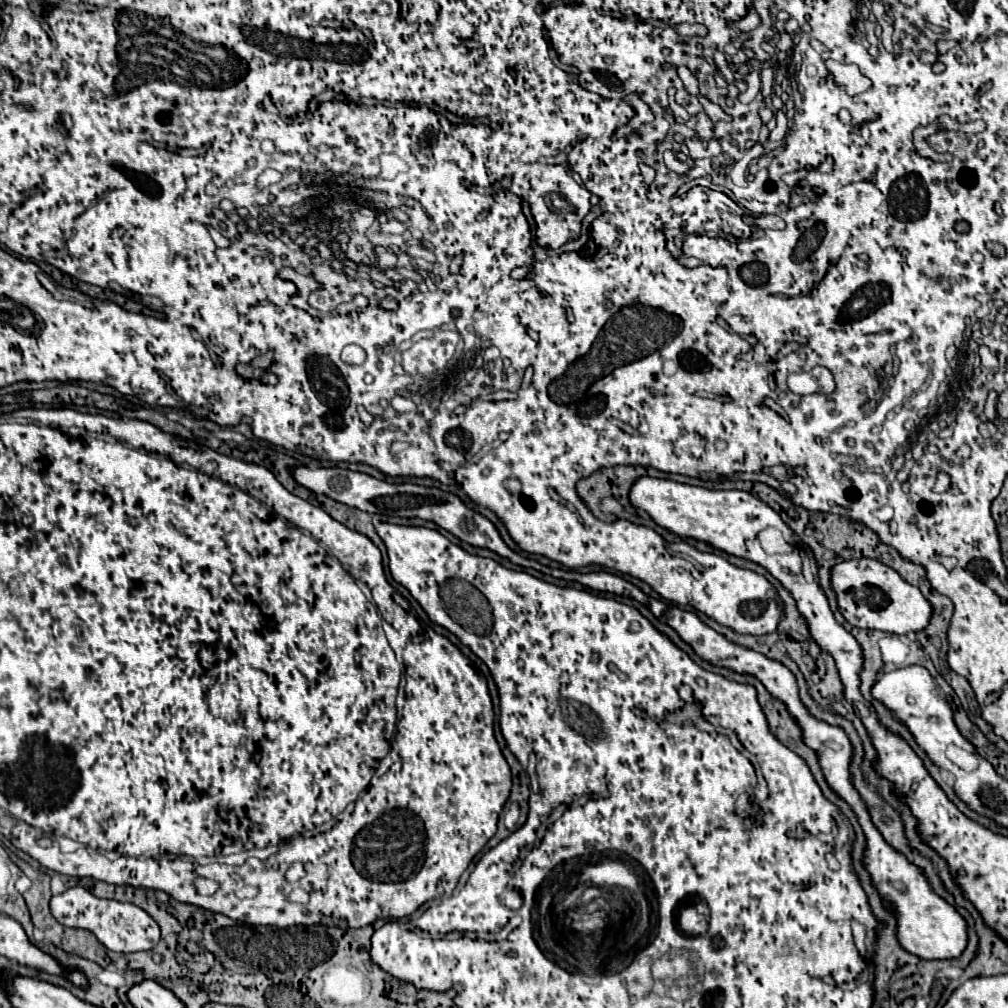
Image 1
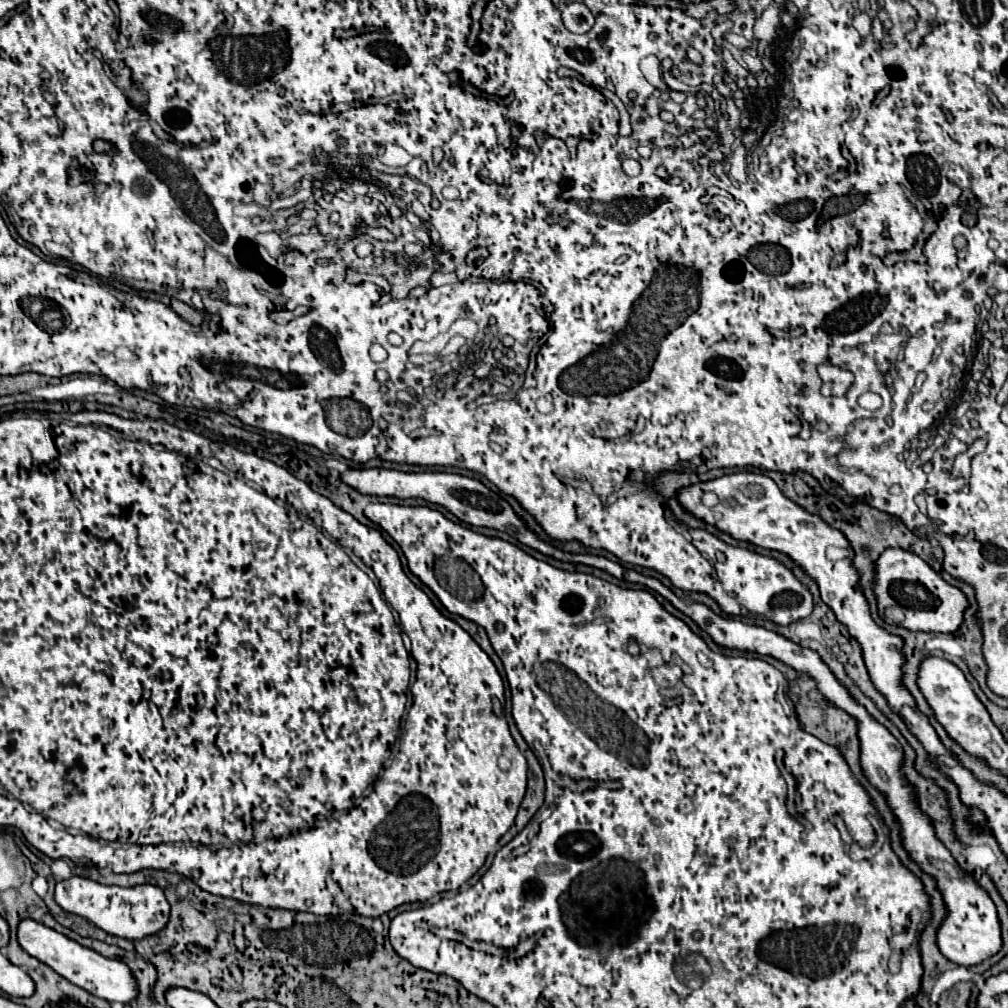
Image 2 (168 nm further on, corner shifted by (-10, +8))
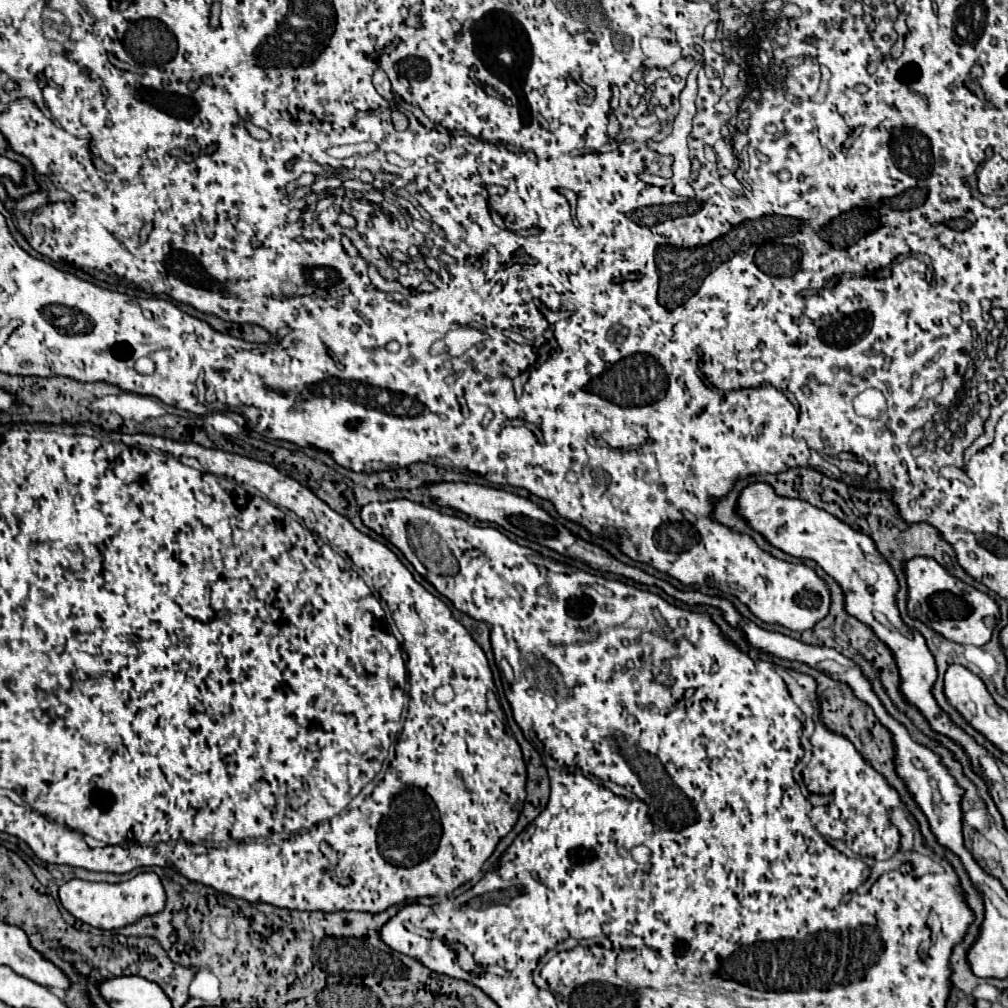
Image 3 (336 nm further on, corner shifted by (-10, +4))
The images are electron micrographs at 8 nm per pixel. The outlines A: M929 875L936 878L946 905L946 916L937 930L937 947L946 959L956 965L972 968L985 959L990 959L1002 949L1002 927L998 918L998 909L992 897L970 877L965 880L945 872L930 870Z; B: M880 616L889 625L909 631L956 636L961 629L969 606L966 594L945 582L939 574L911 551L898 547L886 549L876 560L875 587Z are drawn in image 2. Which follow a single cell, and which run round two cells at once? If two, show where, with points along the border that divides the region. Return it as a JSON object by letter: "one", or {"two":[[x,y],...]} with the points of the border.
{"A":"one","B":"one"}

